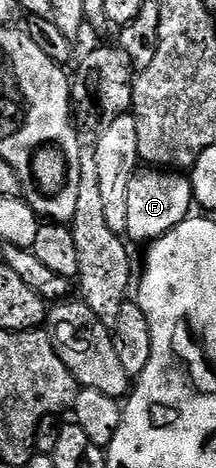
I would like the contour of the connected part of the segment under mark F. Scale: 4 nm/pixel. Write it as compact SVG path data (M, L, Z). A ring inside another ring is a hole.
M139 169L134 172L132 181L128 181L128 225L125 234L141 245L149 244L186 220L191 214L190 207L194 206L194 190L185 174L174 169Z

